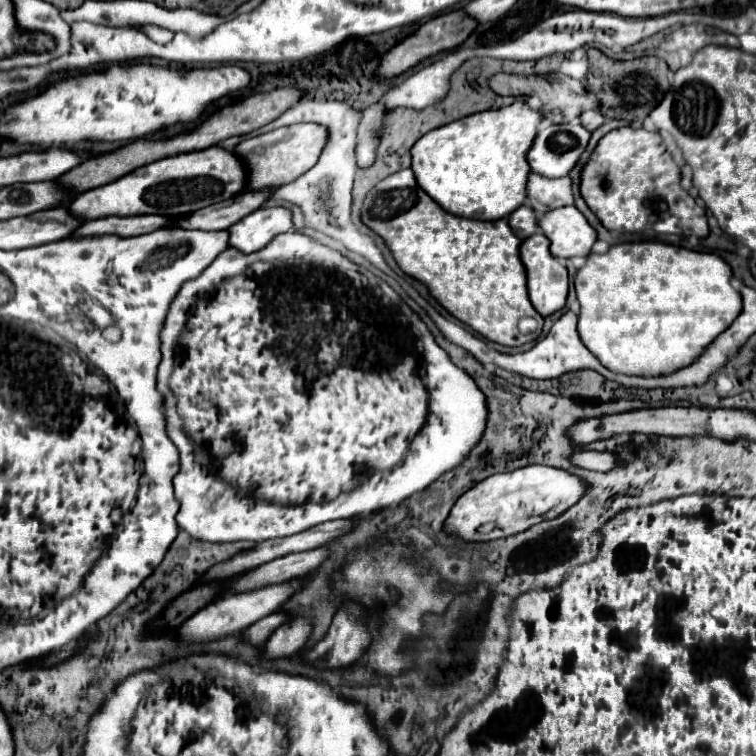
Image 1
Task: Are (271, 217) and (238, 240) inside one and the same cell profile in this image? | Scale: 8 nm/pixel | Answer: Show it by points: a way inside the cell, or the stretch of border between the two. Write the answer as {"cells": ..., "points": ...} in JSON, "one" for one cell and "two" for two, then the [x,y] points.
{"cells":"one","points":[[255,229],[244,235]]}

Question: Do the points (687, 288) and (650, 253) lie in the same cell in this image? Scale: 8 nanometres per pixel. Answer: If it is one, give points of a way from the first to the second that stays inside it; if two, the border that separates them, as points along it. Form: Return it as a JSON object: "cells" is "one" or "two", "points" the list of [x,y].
{"cells":"one","points":[[662,274]]}

